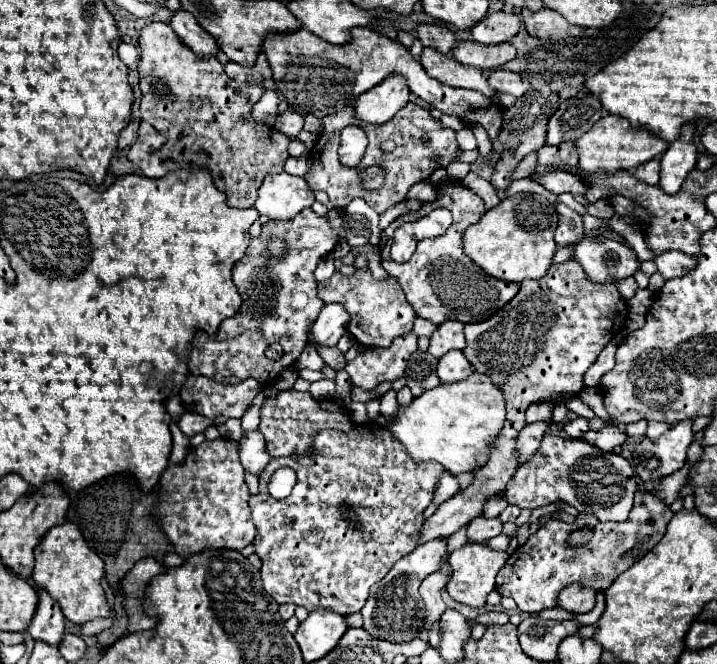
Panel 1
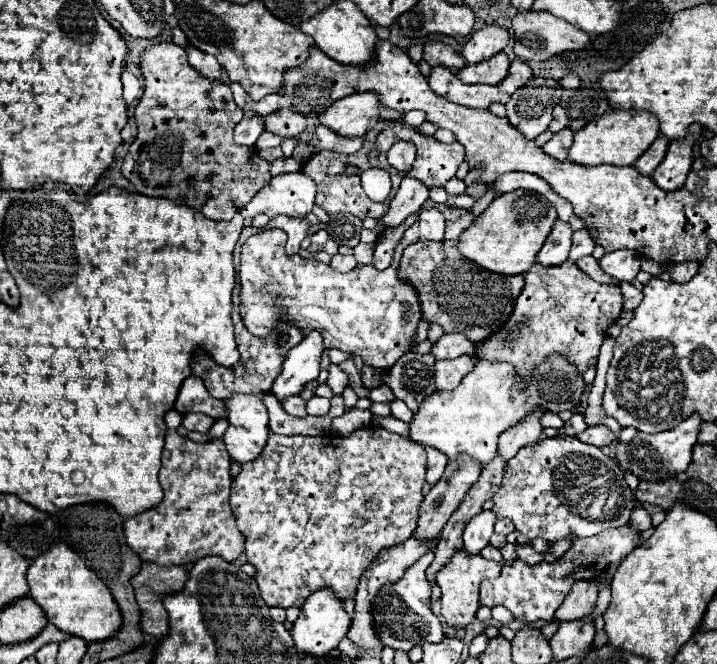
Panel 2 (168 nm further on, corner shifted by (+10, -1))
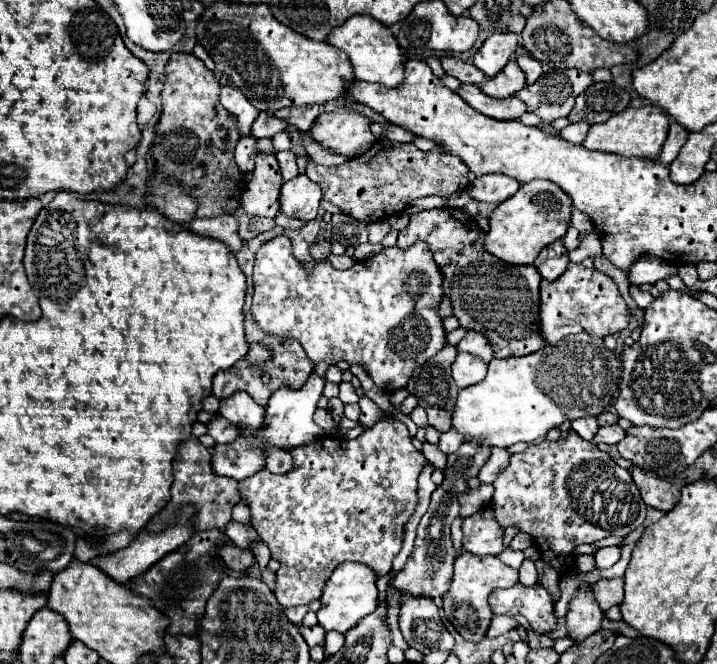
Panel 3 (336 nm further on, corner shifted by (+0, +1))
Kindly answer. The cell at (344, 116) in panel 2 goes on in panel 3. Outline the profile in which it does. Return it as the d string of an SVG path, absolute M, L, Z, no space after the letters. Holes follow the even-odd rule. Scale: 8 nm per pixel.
M339 109L335 113L321 113L311 127L311 135L321 147L333 153L359 157L375 143L369 127L369 119L361 113Z

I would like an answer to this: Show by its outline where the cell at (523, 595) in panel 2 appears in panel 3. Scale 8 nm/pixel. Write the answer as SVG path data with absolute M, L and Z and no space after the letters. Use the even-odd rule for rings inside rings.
M517 583L509 589L495 589L489 597L489 605L495 615L523 615L537 633L547 633L557 621L553 599L541 585L523 587Z

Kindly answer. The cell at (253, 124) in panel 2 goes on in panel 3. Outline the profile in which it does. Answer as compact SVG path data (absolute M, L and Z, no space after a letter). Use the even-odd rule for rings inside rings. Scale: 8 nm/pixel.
M241 137L237 147L235 147L235 161L239 171L243 171L245 181L251 179L253 175L253 167L255 167L255 157L257 157L257 139L255 137Z

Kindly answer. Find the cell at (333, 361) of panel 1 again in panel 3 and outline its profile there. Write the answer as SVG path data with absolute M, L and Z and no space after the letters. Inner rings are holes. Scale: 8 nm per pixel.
M343 381L343 383L339 385L339 389L341 389L339 399L341 399L341 403L343 403L343 405L349 405L349 403L357 403L357 401L359 401L359 397L357 397L357 393L355 393L355 389L353 389L353 385L351 385L351 383Z

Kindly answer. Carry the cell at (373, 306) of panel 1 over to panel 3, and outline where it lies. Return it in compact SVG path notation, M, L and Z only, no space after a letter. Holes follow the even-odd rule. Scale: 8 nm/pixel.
M281 235L265 243L257 251L253 265L253 283L255 295L251 313L261 329L275 337L291 337L299 341L313 363L347 361L351 365L361 365L381 391L407 387L415 367L435 357L447 345L443 321L439 315L443 277L427 243L421 241L407 249L399 249L397 245L387 247L375 257L357 261L347 271L333 269L329 261L315 263L313 273L305 275L301 263L293 257L291 241Z

